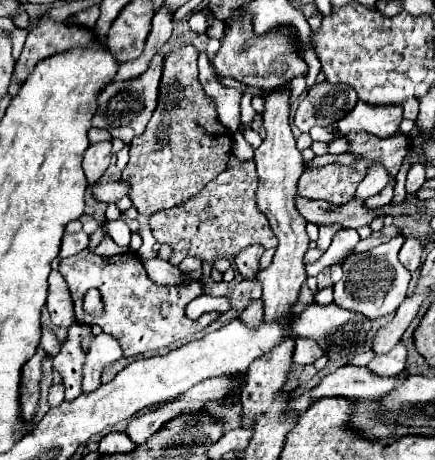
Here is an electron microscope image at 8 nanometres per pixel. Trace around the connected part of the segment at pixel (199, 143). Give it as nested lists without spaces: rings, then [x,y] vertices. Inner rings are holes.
[[[188,43],[176,47],[164,57],[158,105],[150,117],[150,123],[146,125],[146,131],[140,137],[134,137],[134,141],[130,143],[130,161],[122,171],[122,181],[128,181],[132,185],[130,197],[140,215],[154,215],[156,211],[172,209],[196,197],[214,177],[218,177],[226,169],[228,157],[232,153],[232,133],[220,123],[216,103],[204,93],[204,87],[198,81],[196,59],[198,49]]]

